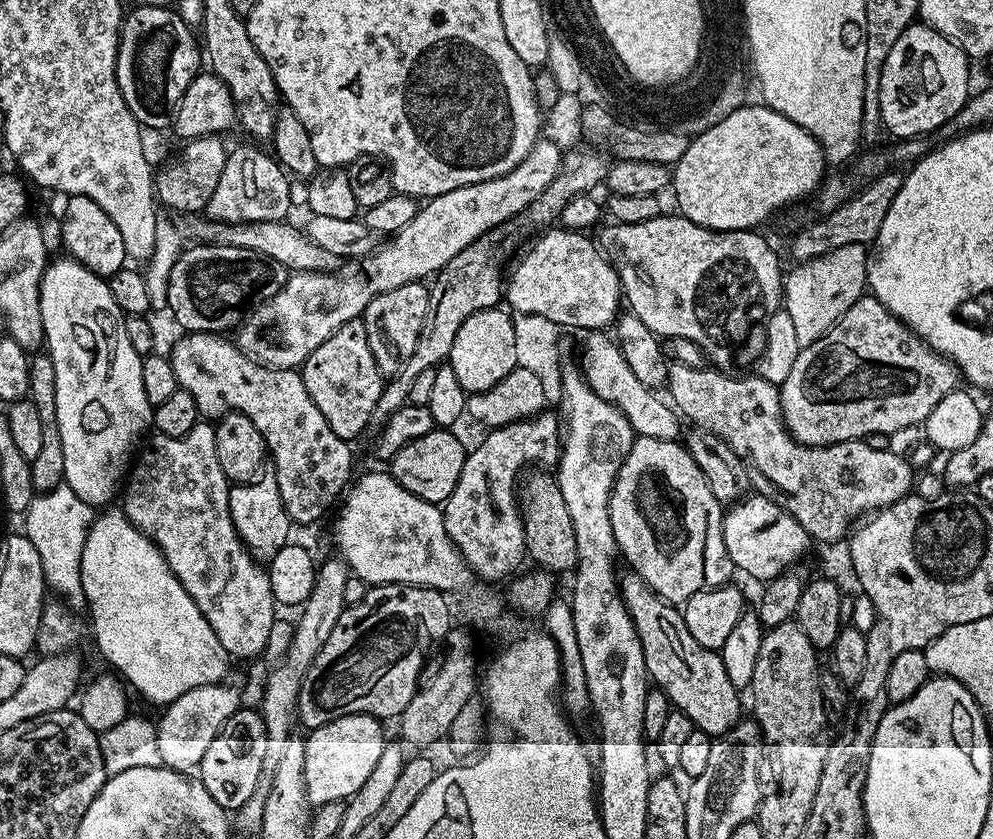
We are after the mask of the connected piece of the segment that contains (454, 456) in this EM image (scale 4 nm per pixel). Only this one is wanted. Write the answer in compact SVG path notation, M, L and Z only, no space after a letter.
M435 427L430 434L422 434L422 438L414 438L390 461L390 474L403 488L410 490L418 498L440 506L454 494L454 486L458 486L458 474L462 474L466 447L455 436L455 431Z

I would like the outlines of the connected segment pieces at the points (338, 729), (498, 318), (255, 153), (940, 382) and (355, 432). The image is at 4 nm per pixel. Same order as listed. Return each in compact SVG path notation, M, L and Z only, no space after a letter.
M354 714L343 716L334 722L311 729L307 733L306 746L306 790L309 805L347 801L362 782L370 778L374 766L378 766L378 757L382 755L386 743L385 725L377 717Z
M500 306L470 314L470 318L462 322L454 338L454 346L450 346L446 363L453 368L455 377L468 394L485 392L490 390L490 386L498 386L510 370L517 368L513 317Z
M252 142L244 143L248 144L234 150L232 148L227 153L218 186L206 207L207 219L217 220L220 224L274 222L285 219L292 208L288 173L265 149L265 153L260 149L263 147Z
M865 294L854 302L854 306L850 306L850 310L846 310L846 314L842 314L842 318L838 318L838 322L832 329L826 334L822 334L822 338L818 338L818 342L805 344L801 347L798 359L794 361L794 366L790 370L788 377L786 377L786 382L779 385L780 416L784 420L784 426L788 429L788 433L798 443L805 444L811 448L826 446L827 444L837 444L847 440L863 440L873 434L891 437L893 435L892 432L904 432L907 428L914 427L915 424L916 427L923 425L930 412L938 406L938 402L942 402L942 398L946 398L951 392L957 391L959 384L956 383L961 383L961 380L961 373L948 357L941 356L940 353L935 352L917 332L911 332L898 317L890 314L890 310L886 310L886 306L882 306L882 302L878 302L875 296Z
M363 319L346 322L346 326L326 338L326 342L304 360L302 375L306 394L314 398L314 406L322 410L322 418L326 418L330 430L334 430L338 438L355 441L355 436L362 435L364 427L372 424L374 406L378 406L385 381L374 362L374 354L370 354Z

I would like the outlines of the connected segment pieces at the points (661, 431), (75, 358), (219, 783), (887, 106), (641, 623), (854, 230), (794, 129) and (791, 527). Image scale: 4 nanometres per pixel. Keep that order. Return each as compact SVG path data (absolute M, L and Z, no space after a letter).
M592 330L585 336L588 337L584 340L584 349L580 352L578 367L583 372L584 380L590 386L590 390L594 390L598 398L613 404L630 422L636 436L680 440L682 420L675 407L663 395L660 397L660 394L653 389L642 386L642 382L638 382L634 370L630 370L630 365L626 363L626 358L622 358L619 343L604 330Z
M53 259L44 270L44 277L40 283L40 309L42 310L46 352L54 362L57 426L59 427L62 449L64 450L64 482L68 488L74 491L74 494L77 494L82 502L86 502L87 505L93 508L102 508L109 505L115 494L117 497L117 494L121 491L137 447L136 440L139 438L145 424L147 426L149 423L149 415L152 414L154 406L150 402L146 402L146 389L142 387L142 358L134 350L134 346L130 346L130 337L126 335L126 326L124 325L125 315L120 311L118 302L114 302L107 279L94 274L90 270L86 270L86 266L82 266L74 259L63 259Z
M242 706L234 714L230 714L230 718L224 723L222 730L218 730L218 738L214 738L214 742L210 742L199 766L198 778L206 786L210 798L214 798L214 802L218 802L218 806L222 806L225 810L235 810L242 807L246 798L250 798L250 794L254 794L260 781L260 775L264 773L265 758L266 726L255 707Z
M922 22L909 24L908 29L894 42L890 49L890 58L882 66L882 86L880 87L880 109L882 125L896 135L896 138L924 138L927 132L939 133L945 124L949 124L962 110L968 100L968 64L970 57L950 38L938 34L938 30L927 28Z
M631 570L625 573L619 577L620 593L642 642L642 658L646 662L649 681L668 696L675 711L690 718L693 729L713 738L726 734L742 719L741 693L726 675L719 651L698 646L694 634L686 630L683 611L663 600L638 573Z
M895 170L881 172L879 176L869 179L868 185L860 193L849 195L848 201L838 210L821 215L820 220L808 224L792 240L793 261L803 262L825 256L828 252L838 250L851 244L871 245L876 239L878 230L882 230L882 221L890 214L890 202L894 202L894 194L902 186L904 176Z
M748 102L743 108L734 110L732 114L727 115L722 122L710 127L704 133L695 134L689 139L686 146L686 154L682 154L682 158L671 169L671 185L670 192L676 195L676 204L679 215L685 216L690 222L694 222L703 228L709 228L715 232L746 232L749 230L759 229L759 224L764 224L779 208L784 208L787 204L792 204L795 200L800 200L803 196L811 197L816 189L820 187L825 179L826 161L824 159L824 151L820 149L820 143L817 142L812 135L806 130L802 130L802 126L798 126L798 122L790 122L790 118L786 118L780 112L775 112L763 102Z
M748 494L731 505L723 513L726 554L730 554L733 569L753 576L759 582L767 582L793 567L792 564L810 544L806 530L782 506L770 502L764 496Z

